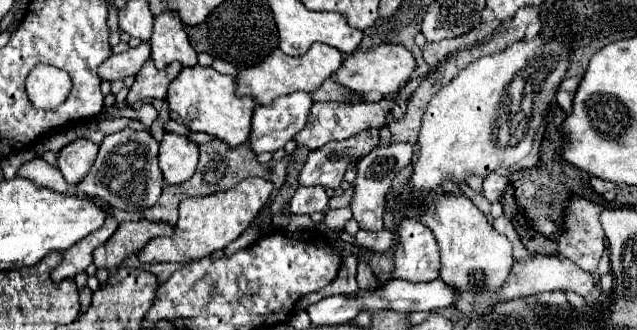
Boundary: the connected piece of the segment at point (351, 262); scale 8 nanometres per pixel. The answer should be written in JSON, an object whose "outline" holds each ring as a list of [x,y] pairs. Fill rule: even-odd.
{"outline":[[[355,256],[345,258],[337,278],[331,284],[327,284],[325,288],[321,288],[319,292],[303,296],[297,302],[297,306],[309,306],[309,304],[319,302],[319,300],[323,300],[327,296],[333,296],[333,294],[353,294],[353,292],[357,292],[359,286],[357,286],[357,280],[355,280],[355,272],[357,272],[357,258]]]}

